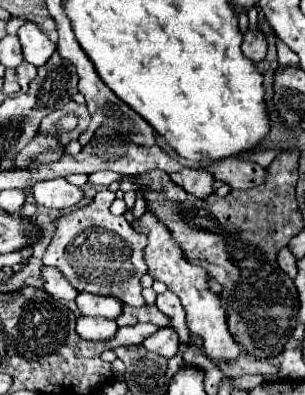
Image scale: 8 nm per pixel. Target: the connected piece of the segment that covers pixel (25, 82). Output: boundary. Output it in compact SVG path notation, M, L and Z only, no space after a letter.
M21 64L19 68L19 82L21 82L21 88L27 88L29 86L29 82L35 78L35 74L37 74L37 68L33 66L33 64Z

